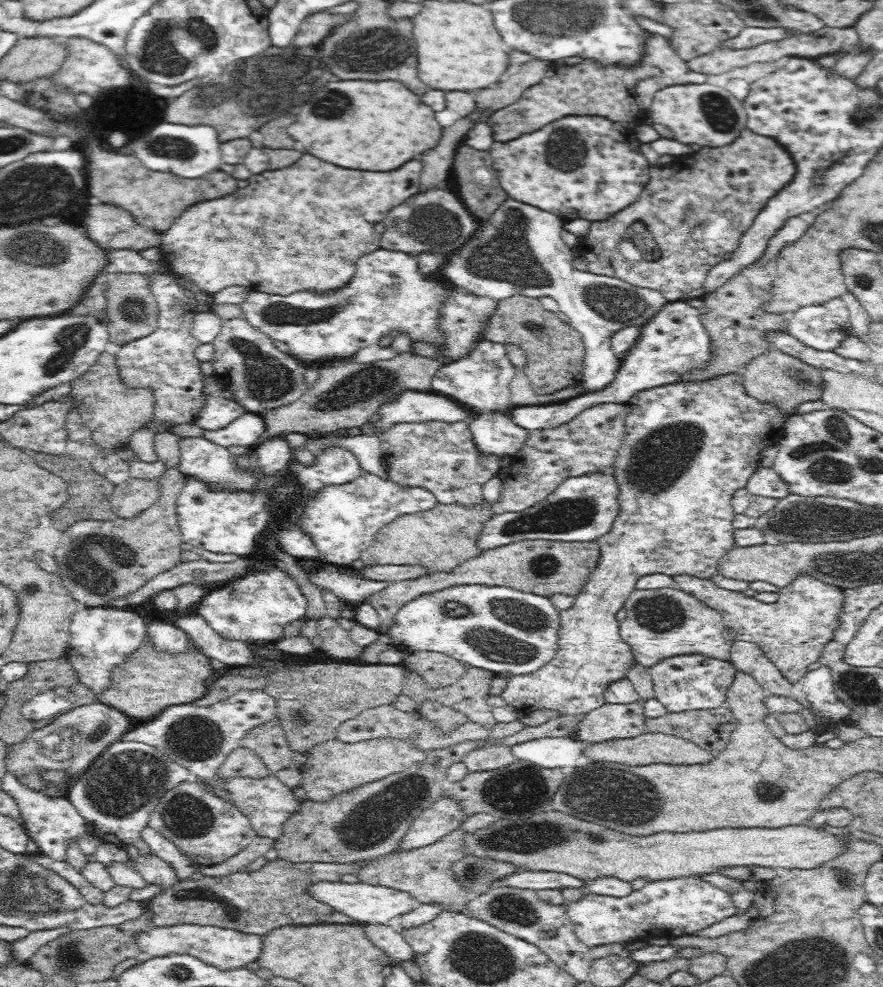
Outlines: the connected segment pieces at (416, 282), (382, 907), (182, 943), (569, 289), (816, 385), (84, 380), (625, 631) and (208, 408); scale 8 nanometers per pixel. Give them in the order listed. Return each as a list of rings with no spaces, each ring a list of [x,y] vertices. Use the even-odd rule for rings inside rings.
[[[376,249],[359,258],[354,277],[338,291],[331,291],[330,294],[300,291],[280,296],[250,290],[246,300],[239,305],[242,318],[246,318],[254,328],[272,338],[272,341],[287,345],[288,354],[303,364],[323,364],[338,358],[351,360],[361,348],[371,344],[377,347],[383,345],[383,339],[391,334],[408,334],[412,341],[436,340],[436,332],[432,332],[432,312],[437,311],[440,301],[454,293],[439,279],[435,278],[435,274],[422,275],[414,255],[392,249]]]
[[[317,882],[312,883],[305,889],[309,899],[332,908],[332,912],[341,912],[344,916],[352,918],[355,923],[384,925],[391,918],[400,917],[404,913],[417,908],[419,902],[412,898],[407,892],[398,891],[394,888],[376,886],[372,884],[344,883],[338,882]]]
[[[178,923],[169,926],[151,926],[147,933],[140,933],[137,942],[142,950],[152,957],[174,956],[191,953],[206,964],[216,965],[219,969],[244,968],[254,963],[261,953],[261,935],[244,933],[228,928],[209,927]]]
[[[507,199],[496,210],[490,219],[479,223],[475,236],[470,238],[470,242],[456,249],[452,254],[444,256],[444,264],[438,269],[438,274],[444,276],[446,282],[452,283],[454,287],[466,288],[468,293],[476,294],[476,296],[490,296],[496,298],[497,301],[506,299],[506,292],[512,294],[512,290],[516,288],[516,294],[530,298],[540,298],[541,296],[550,296],[554,298],[559,306],[559,311],[566,314],[566,318],[570,326],[581,336],[585,348],[584,368],[582,369],[582,377],[580,385],[581,390],[585,392],[603,391],[612,384],[616,373],[621,365],[621,358],[611,349],[611,337],[626,328],[627,326],[643,326],[645,325],[664,305],[670,301],[663,297],[663,294],[657,290],[649,290],[649,288],[635,287],[633,284],[621,281],[603,275],[592,275],[590,272],[581,272],[572,266],[573,260],[576,258],[574,249],[564,244],[560,233],[565,220],[558,216],[541,211],[540,208],[532,207],[520,201]],[[482,278],[502,278],[506,286],[496,286],[494,284],[484,284]]]
[[[773,348],[751,360],[745,365],[742,375],[745,393],[760,402],[772,404],[777,408],[777,414],[784,415],[785,419],[798,412],[799,404],[822,398],[824,381],[821,369],[778,349]]]
[[[105,351],[80,378],[73,380],[70,394],[76,397],[78,405],[65,424],[67,439],[82,444],[97,443],[106,449],[121,448],[134,432],[146,427],[154,418],[152,389],[124,385],[116,366],[116,356]]]
[[[672,587],[634,589],[623,607],[626,618],[619,622],[619,635],[629,646],[636,664],[649,668],[661,660],[684,653],[729,660],[731,646],[724,637],[722,615],[691,593]]]
[[[209,395],[194,419],[203,430],[222,430],[247,412],[236,400]]]

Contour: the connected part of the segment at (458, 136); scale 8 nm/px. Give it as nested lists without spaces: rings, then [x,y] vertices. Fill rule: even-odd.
[[[462,118],[454,122],[452,126],[444,128],[438,146],[422,154],[420,160],[424,164],[424,170],[420,176],[420,192],[428,192],[432,188],[442,187],[449,183],[454,150],[456,146],[461,146],[460,140],[464,140],[467,137],[466,134],[472,130],[464,126],[472,126],[468,118]]]

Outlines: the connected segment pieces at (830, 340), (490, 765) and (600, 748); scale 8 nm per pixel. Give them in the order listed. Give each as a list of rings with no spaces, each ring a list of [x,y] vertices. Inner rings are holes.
[[[840,297],[819,305],[798,307],[788,315],[787,334],[814,350],[832,352],[853,336],[850,313]]]
[[[484,744],[484,746],[468,752],[462,761],[471,773],[508,767],[517,760],[511,752],[511,748],[504,744]]]
[[[644,733],[636,738],[608,740],[598,742],[598,744],[586,743],[584,755],[600,762],[617,762],[626,766],[646,766],[649,764],[706,764],[712,755],[710,751],[702,749],[700,746],[688,740],[662,733]]]

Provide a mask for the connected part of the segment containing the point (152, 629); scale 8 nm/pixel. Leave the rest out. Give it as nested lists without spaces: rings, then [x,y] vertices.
[[[153,619],[147,626],[147,638],[154,650],[160,652],[188,652],[191,640],[188,635],[173,624],[166,624],[163,619]]]

